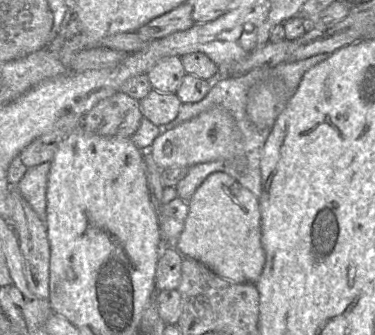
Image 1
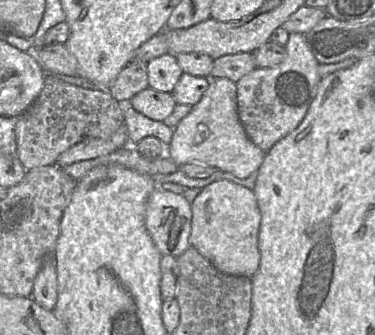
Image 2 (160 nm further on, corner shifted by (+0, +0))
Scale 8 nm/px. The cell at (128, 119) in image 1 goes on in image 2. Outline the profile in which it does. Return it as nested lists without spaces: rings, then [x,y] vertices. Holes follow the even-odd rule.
[[[86,138],[60,154],[54,165],[64,168],[76,162],[110,154],[118,149],[111,139]]]

